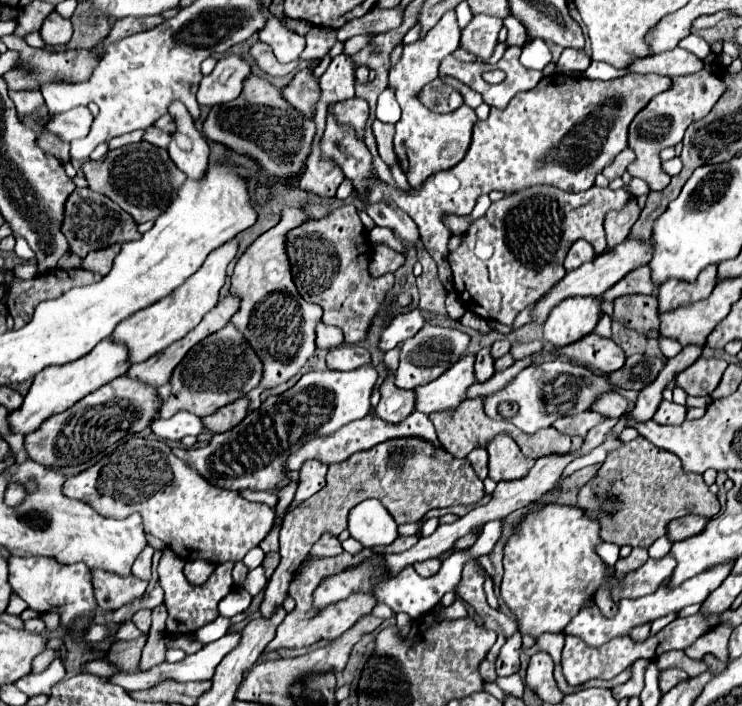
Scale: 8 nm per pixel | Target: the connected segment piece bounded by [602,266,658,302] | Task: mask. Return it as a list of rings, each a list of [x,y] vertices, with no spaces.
[[[640,266],[632,272],[628,272],[622,280],[618,280],[612,288],[608,288],[602,298],[604,300],[616,300],[618,296],[626,296],[626,294],[654,294],[658,288],[654,288],[654,284],[650,284],[650,268]]]

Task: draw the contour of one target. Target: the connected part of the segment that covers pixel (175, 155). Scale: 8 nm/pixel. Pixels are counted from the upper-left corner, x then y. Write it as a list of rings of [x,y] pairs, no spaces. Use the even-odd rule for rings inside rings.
[[[174,102],[170,106],[170,116],[176,120],[176,132],[172,134],[168,154],[190,180],[202,180],[208,170],[210,154],[206,138],[196,130],[194,118],[186,106]]]

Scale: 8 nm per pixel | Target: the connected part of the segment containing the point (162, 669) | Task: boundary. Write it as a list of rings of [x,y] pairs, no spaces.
[[[234,630],[234,632],[228,632],[224,634],[220,640],[214,640],[210,644],[204,644],[202,650],[198,650],[196,654],[190,654],[186,656],[182,662],[176,662],[176,664],[168,664],[168,662],[162,662],[146,672],[138,672],[138,674],[114,674],[110,676],[110,682],[112,684],[118,684],[122,686],[124,690],[146,690],[146,688],[152,688],[154,684],[162,682],[162,680],[178,680],[178,682],[188,682],[188,680],[210,680],[210,676],[214,674],[214,668],[220,664],[220,660],[232,652],[232,648],[238,646],[238,642],[242,640],[242,630]]]

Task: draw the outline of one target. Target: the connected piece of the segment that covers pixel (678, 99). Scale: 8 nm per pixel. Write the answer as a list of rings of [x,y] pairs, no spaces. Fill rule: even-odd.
[[[700,70],[690,76],[672,78],[672,82],[674,86],[670,90],[654,96],[654,100],[650,100],[650,104],[638,112],[628,130],[628,148],[632,148],[636,154],[636,160],[628,166],[628,172],[632,176],[646,180],[652,190],[662,190],[670,182],[670,176],[662,168],[660,150],[682,142],[686,128],[692,122],[702,120],[726,90],[724,80],[718,78],[716,74],[708,74],[706,70]]]

